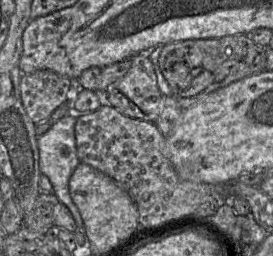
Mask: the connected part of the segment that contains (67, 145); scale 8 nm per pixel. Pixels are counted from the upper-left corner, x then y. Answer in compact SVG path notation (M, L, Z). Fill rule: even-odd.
M71 112L54 123L47 132L38 137L39 167L41 174L47 176L53 186L53 193L72 214L78 227L84 227L79 210L73 202L69 192L69 180L80 160L77 156L74 128L78 116L81 114Z

